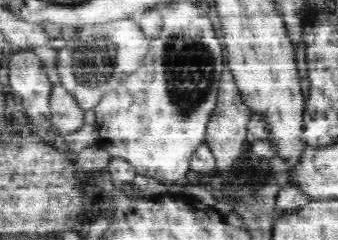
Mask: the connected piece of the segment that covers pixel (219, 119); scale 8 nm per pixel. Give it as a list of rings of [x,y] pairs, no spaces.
[[[228,65],[223,70],[220,84],[219,95],[217,98],[216,108],[212,111],[213,116],[208,120],[208,128],[205,131],[204,142],[210,147],[214,158],[216,159],[216,168],[218,172],[226,172],[240,156],[240,150],[246,142],[246,134],[248,134],[248,122],[252,118],[252,109],[244,104],[241,100],[240,89],[236,86],[236,81],[233,80],[233,74],[230,72]]]

